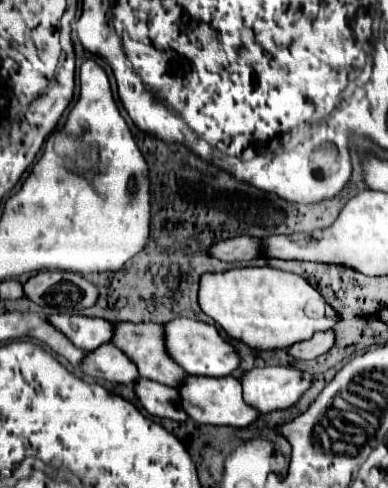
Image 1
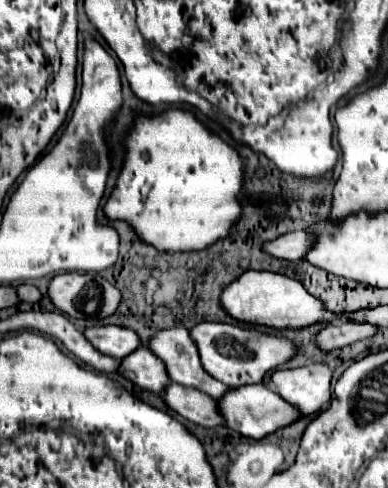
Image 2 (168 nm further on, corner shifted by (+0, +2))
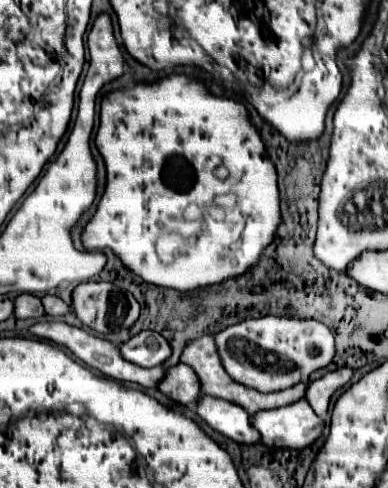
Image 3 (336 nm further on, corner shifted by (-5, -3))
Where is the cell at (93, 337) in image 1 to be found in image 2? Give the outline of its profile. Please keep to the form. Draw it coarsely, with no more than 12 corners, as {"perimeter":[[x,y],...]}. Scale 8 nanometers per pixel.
{"perimeter":[[93,326],[85,336],[119,360],[139,348],[137,332]]}

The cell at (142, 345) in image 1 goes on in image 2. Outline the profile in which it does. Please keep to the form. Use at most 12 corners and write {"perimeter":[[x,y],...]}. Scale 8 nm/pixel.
{"perimeter":[[183,326],[151,340],[173,382],[223,398],[229,386],[209,376]]}

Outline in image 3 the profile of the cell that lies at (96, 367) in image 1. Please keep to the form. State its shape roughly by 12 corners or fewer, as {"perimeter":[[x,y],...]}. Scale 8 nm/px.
{"perimeter":[[182,363],[166,369],[156,389],[182,405],[200,395],[196,373]]}

